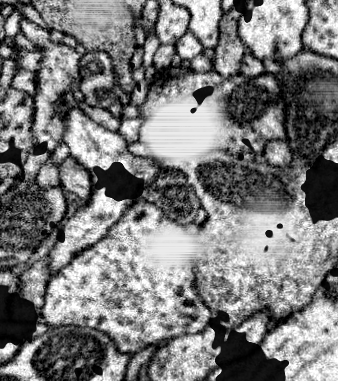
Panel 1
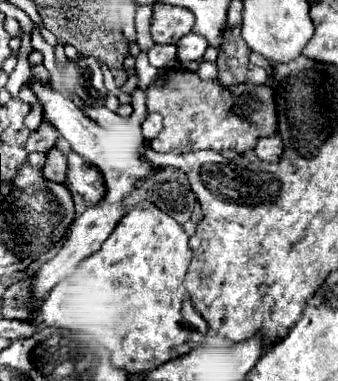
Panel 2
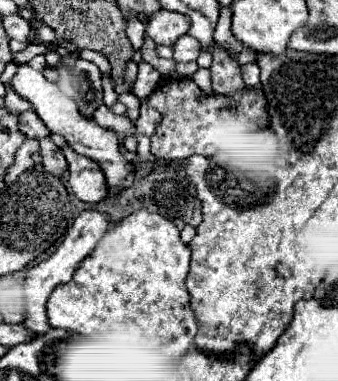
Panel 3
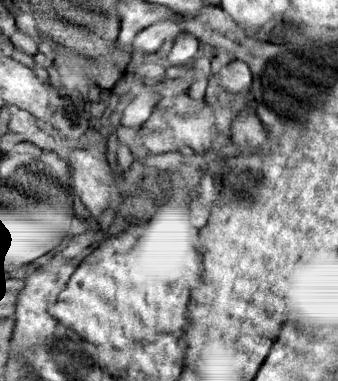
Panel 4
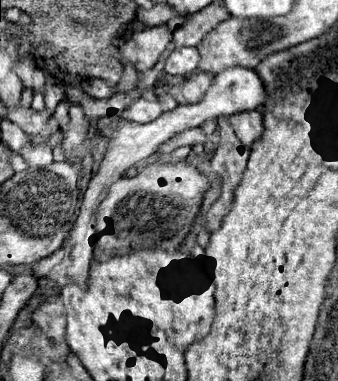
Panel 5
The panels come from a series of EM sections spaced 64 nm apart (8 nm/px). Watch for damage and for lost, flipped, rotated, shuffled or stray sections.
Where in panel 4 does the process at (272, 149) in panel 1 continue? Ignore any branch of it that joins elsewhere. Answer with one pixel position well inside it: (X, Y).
(249, 134)

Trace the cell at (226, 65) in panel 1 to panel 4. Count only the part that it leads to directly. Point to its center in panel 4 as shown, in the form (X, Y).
(225, 105)

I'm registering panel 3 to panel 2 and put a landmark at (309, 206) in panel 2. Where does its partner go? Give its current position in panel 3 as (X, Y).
(306, 208)

